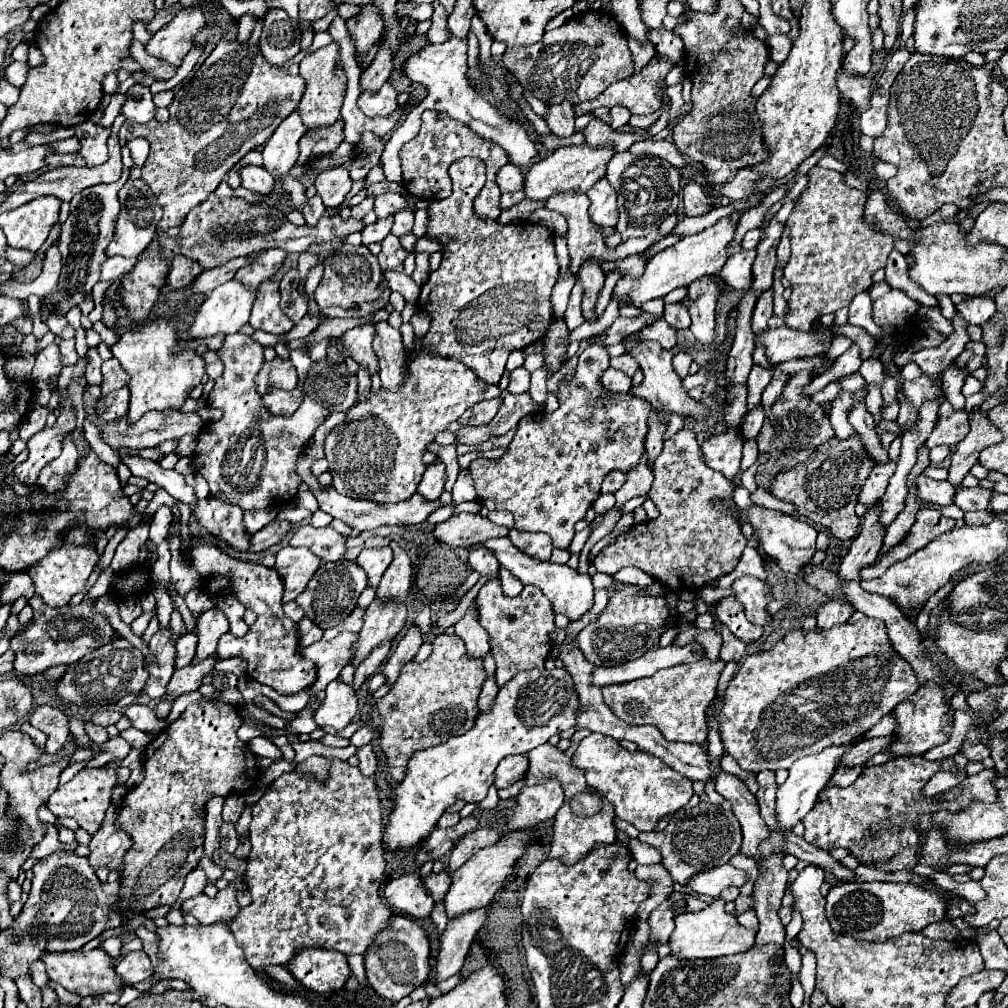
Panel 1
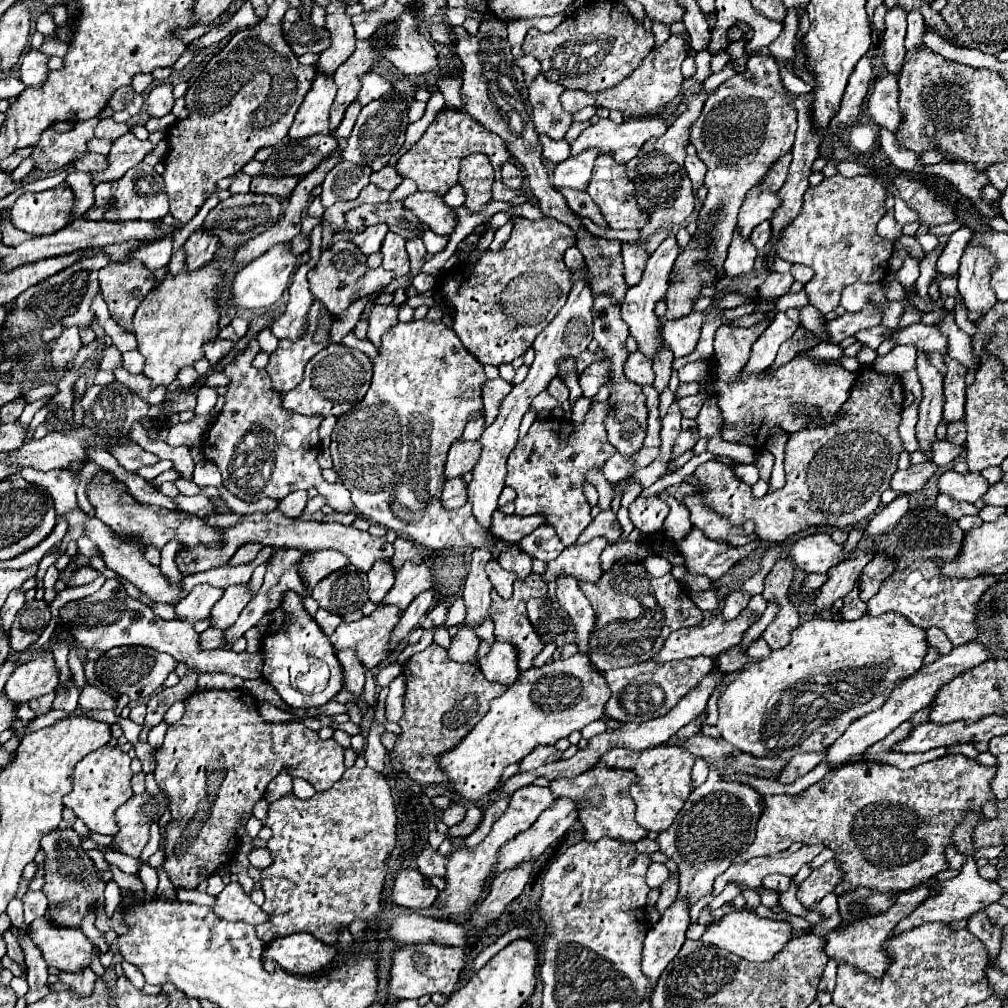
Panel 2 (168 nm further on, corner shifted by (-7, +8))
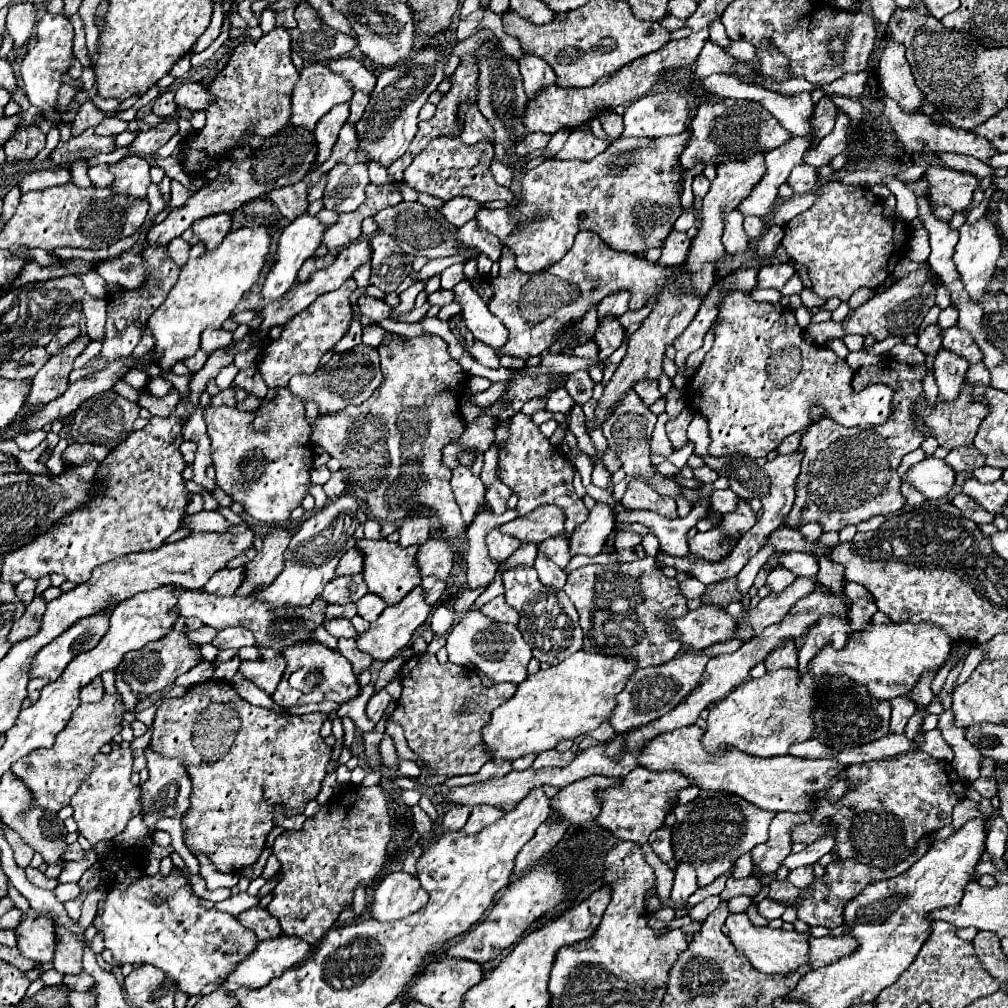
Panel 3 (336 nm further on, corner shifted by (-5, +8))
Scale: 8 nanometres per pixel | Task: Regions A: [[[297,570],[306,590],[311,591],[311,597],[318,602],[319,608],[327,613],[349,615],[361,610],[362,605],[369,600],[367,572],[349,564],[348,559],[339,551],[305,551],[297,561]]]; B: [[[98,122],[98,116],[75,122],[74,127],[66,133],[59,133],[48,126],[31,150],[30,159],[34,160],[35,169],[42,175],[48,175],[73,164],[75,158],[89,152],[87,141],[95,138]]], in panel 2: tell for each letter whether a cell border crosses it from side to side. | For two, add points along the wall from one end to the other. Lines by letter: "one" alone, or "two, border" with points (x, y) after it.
A: two, border (348, 564), (346, 563), (324, 576), (311, 590)
B: one

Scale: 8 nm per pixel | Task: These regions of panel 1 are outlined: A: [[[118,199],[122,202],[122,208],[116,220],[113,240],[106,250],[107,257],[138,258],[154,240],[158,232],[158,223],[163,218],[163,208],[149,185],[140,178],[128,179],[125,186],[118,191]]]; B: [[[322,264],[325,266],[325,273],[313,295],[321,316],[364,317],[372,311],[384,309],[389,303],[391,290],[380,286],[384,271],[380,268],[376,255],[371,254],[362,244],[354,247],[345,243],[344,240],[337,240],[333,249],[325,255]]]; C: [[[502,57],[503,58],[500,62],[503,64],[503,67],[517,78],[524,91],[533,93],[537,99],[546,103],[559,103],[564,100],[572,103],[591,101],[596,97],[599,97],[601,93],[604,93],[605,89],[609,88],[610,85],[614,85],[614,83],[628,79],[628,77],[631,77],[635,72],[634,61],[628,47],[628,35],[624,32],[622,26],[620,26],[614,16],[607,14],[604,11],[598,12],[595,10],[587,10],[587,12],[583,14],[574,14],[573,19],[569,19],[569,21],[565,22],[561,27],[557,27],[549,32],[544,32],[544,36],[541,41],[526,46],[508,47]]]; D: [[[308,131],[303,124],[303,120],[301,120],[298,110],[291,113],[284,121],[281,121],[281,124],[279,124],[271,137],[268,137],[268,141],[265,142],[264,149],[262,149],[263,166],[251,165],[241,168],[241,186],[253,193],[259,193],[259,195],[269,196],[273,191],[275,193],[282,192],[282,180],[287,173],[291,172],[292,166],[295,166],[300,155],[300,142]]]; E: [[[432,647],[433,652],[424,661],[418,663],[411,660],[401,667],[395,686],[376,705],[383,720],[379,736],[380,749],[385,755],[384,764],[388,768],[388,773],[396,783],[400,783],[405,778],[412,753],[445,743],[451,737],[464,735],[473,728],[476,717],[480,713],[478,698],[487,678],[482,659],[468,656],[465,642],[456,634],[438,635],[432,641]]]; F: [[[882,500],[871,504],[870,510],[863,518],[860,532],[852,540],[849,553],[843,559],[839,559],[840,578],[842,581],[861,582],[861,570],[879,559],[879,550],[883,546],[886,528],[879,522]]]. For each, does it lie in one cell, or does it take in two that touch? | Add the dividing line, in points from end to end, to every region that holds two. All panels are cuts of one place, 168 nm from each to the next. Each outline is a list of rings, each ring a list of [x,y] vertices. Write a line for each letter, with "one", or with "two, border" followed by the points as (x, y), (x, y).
A: one
B: one
C: one
D: two, border (261, 167), (265, 168), (273, 177), (273, 190)
E: one
F: one

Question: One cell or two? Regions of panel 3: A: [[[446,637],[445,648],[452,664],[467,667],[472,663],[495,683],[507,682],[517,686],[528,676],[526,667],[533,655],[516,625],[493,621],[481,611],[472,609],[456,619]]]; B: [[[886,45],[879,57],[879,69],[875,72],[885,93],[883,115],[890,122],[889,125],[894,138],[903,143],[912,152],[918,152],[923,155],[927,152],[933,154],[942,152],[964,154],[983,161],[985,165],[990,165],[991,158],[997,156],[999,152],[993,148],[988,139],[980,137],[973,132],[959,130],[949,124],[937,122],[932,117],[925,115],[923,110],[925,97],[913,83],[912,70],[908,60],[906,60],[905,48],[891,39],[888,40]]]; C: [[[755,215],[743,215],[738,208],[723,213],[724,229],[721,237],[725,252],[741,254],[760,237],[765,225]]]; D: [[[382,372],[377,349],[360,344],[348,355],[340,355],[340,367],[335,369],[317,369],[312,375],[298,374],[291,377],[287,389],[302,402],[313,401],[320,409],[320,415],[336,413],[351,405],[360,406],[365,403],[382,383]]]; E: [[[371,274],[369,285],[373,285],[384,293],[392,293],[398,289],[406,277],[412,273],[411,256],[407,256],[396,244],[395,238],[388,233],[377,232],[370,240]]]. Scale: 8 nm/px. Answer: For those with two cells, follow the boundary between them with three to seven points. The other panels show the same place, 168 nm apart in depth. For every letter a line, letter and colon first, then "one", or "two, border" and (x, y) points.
A: one
B: two, border (885, 96), (891, 98), (906, 113), (923, 113)
C: two, border (745, 216), (742, 219), (742, 228), (751, 241)
D: one
E: one

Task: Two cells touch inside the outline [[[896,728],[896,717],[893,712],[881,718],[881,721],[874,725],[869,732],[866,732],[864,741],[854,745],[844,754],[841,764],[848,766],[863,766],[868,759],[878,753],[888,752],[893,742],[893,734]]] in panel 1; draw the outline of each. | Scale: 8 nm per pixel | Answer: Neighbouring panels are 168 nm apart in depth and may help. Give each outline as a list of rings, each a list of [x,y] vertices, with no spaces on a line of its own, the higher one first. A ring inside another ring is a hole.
[[[889,712],[888,715],[881,718],[881,721],[874,725],[869,732],[866,732],[865,738],[877,738],[893,735],[896,728],[896,717],[893,712]]]
[[[893,735],[877,738],[864,738],[859,744],[854,745],[844,754],[841,759],[841,764],[848,766],[863,766],[868,759],[877,755],[878,753],[888,752],[889,746],[893,742]]]

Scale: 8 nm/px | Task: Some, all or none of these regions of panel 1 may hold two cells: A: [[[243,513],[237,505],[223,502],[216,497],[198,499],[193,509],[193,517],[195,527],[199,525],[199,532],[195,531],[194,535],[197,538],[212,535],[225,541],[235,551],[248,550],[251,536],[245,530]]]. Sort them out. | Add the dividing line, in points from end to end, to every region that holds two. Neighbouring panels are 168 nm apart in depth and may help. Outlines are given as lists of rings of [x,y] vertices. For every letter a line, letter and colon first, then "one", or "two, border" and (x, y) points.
A: one

